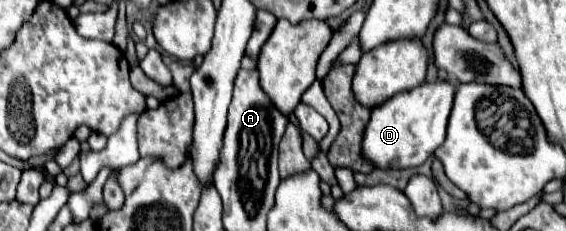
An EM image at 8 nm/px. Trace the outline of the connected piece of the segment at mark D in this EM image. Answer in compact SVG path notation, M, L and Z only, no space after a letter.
M448 81L422 83L406 93L396 93L376 107L362 137L362 157L376 169L420 167L444 143L454 91L454 83Z

